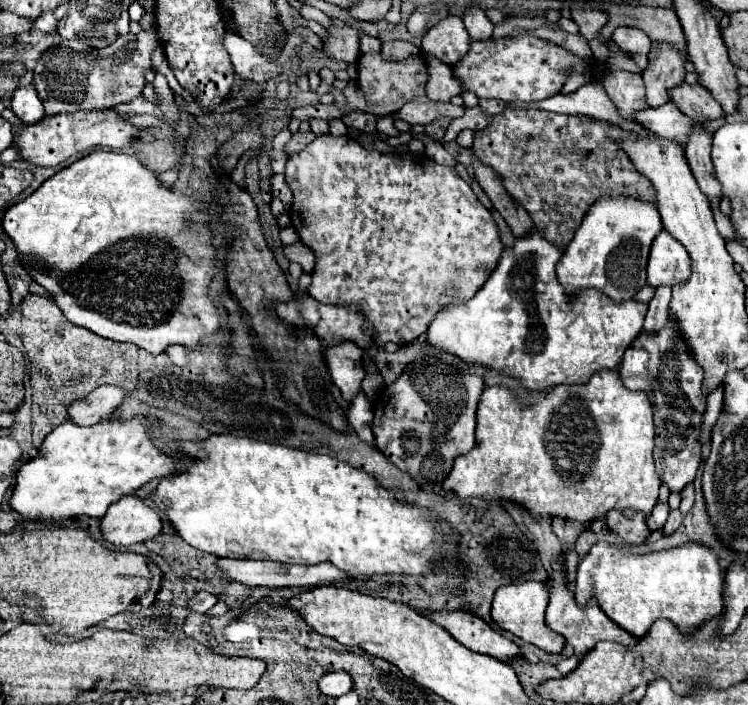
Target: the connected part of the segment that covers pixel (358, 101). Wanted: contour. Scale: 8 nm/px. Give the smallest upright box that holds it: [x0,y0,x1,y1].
[344,81,366,111]

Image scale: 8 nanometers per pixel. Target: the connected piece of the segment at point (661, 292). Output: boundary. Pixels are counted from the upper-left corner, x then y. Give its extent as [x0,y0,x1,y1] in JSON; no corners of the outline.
[644,285,672,331]

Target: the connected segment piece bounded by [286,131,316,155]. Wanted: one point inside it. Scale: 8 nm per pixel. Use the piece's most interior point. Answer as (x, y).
(300, 140)

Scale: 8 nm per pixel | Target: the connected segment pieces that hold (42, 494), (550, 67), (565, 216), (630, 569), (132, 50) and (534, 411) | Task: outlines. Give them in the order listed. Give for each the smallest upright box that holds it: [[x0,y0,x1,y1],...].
[[10,415,188,519],[452,33,584,103],[472,107,656,247],[576,541,724,637],[34,31,156,115],[444,369,660,521]]

